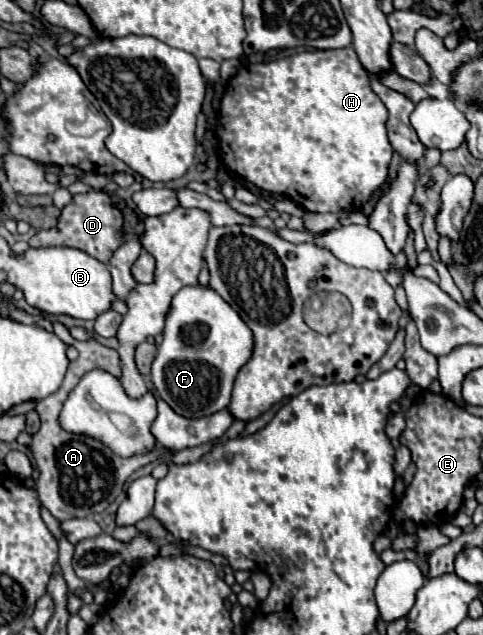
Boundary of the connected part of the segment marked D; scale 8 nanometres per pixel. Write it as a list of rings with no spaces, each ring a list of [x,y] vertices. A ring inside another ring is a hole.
[[[85,192],[85,194],[75,194],[73,202],[63,208],[59,224],[51,230],[41,230],[37,232],[31,240],[29,246],[67,246],[67,248],[77,248],[99,262],[107,264],[111,260],[111,254],[121,246],[123,236],[121,236],[121,226],[123,226],[123,216],[121,212],[113,206],[111,198],[105,192]]]

